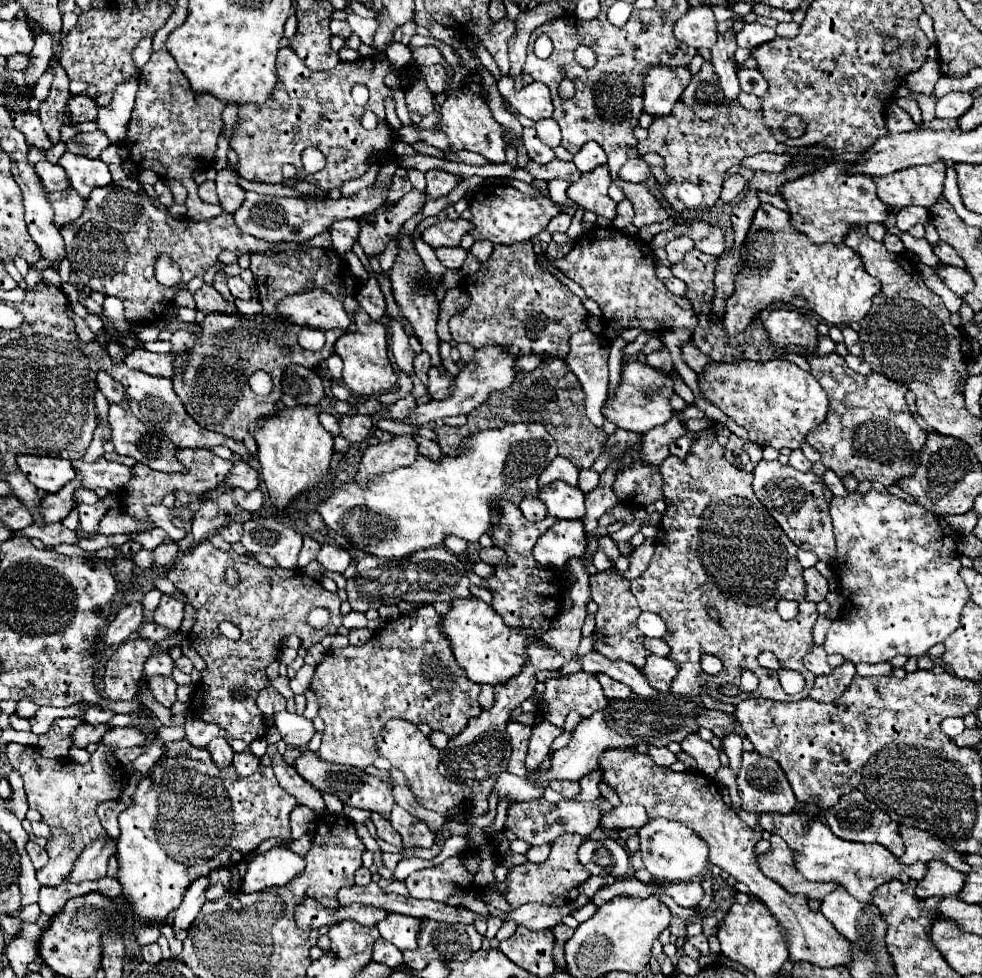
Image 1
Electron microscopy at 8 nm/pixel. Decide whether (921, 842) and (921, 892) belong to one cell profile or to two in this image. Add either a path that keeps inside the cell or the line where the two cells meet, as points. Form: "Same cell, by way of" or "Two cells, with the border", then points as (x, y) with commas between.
Two cells, with the border (928, 864), (930, 861), (933, 860), (943, 861), (946, 865), (950, 865), (952, 869), (957, 869), (958, 871), (960, 871), (960, 873), (965, 874)

